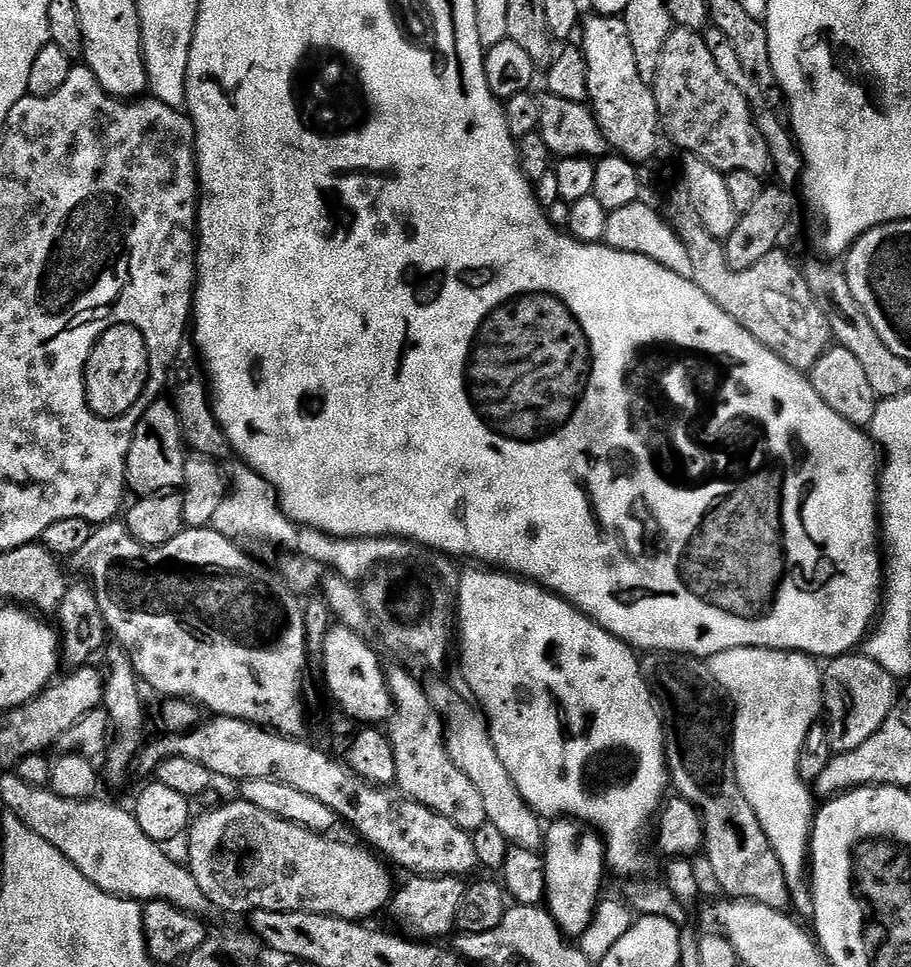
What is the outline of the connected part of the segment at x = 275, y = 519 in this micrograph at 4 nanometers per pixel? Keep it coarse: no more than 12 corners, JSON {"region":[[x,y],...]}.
{"region":[[236,476],[211,527],[229,538],[295,545],[272,487]]}

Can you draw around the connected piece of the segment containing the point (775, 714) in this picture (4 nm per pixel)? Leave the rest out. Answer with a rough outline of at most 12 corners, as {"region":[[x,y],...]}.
{"region":[[804,652],[710,657],[738,787],[809,899],[813,793],[798,754],[824,703]]}

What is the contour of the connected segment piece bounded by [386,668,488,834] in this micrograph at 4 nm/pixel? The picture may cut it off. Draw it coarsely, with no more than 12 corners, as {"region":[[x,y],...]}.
{"region":[[386,679],[386,732],[400,795],[462,831],[488,823],[482,794],[452,764],[427,691]]}

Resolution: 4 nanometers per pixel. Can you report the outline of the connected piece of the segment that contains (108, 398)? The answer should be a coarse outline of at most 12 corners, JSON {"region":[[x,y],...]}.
{"region":[[106,330],[84,367],[90,411],[124,416],[144,393],[148,341]]}

